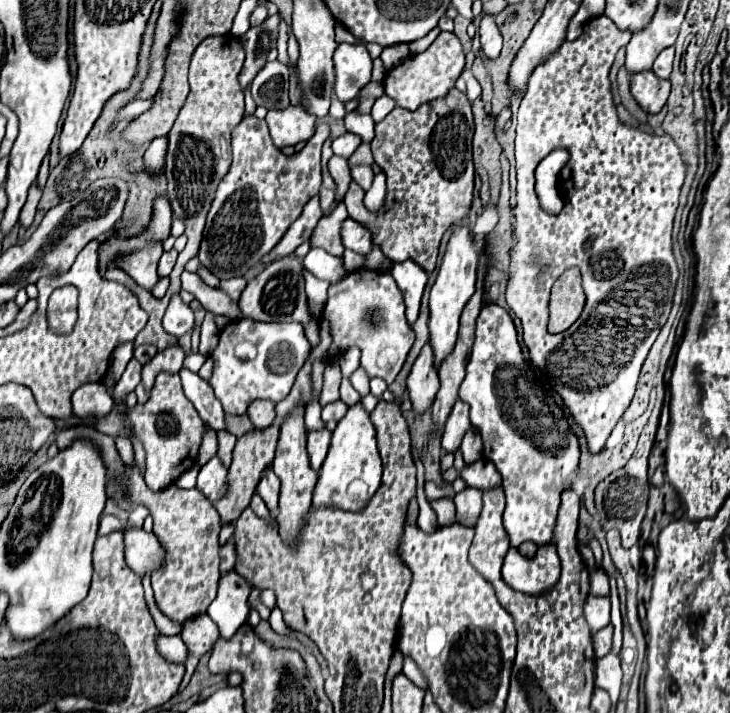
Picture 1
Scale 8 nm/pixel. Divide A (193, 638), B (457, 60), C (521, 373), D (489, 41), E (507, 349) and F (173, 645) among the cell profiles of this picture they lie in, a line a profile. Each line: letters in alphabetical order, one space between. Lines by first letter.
A
B
C E
D
F

